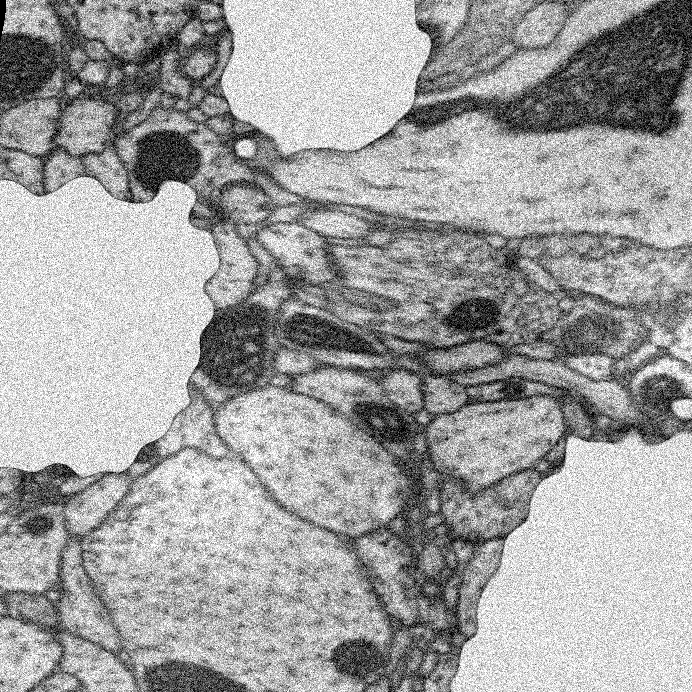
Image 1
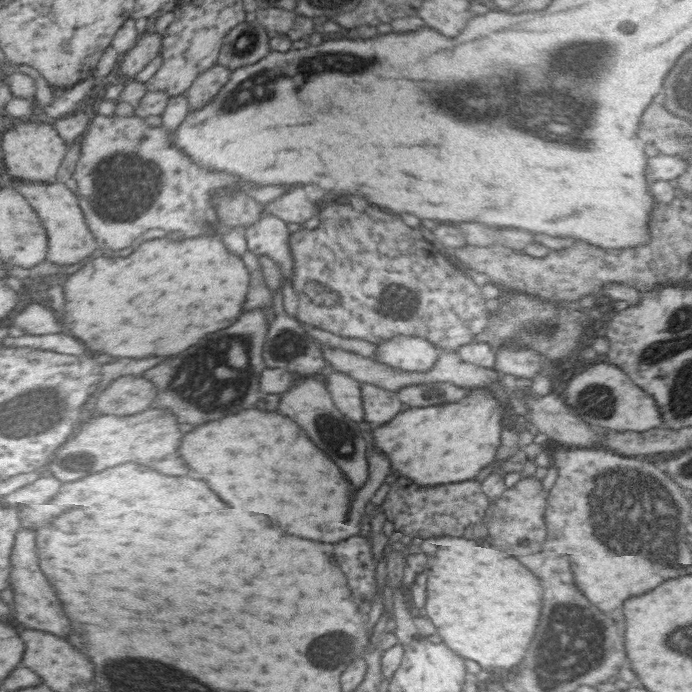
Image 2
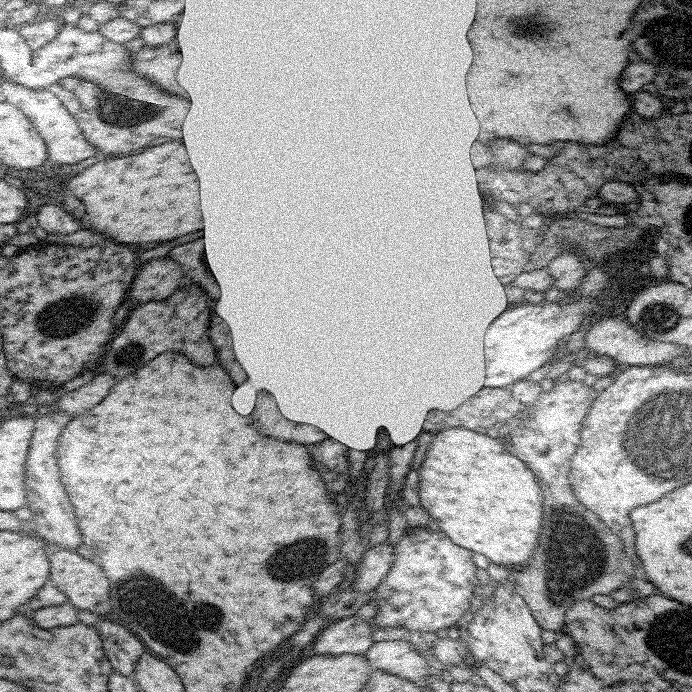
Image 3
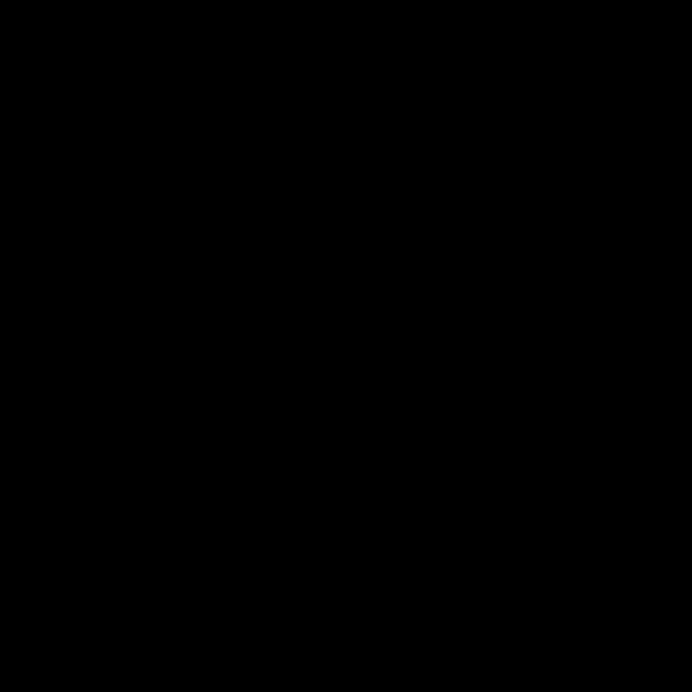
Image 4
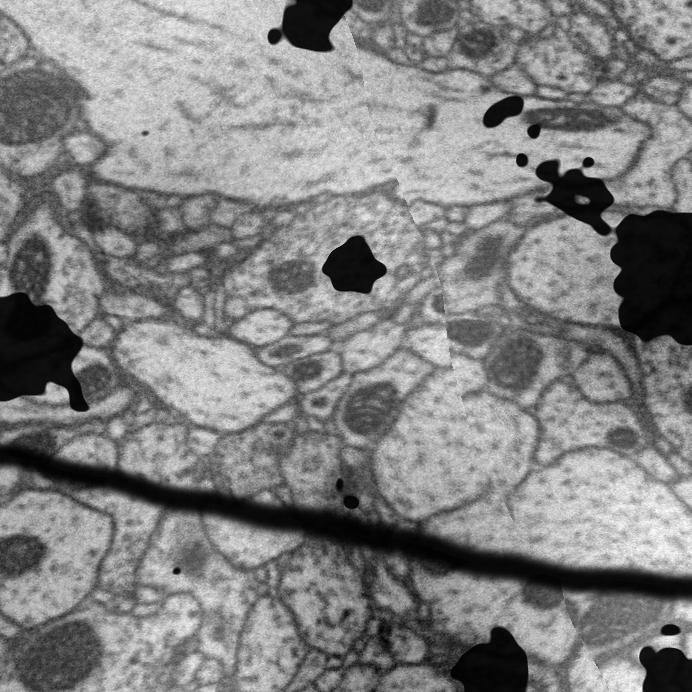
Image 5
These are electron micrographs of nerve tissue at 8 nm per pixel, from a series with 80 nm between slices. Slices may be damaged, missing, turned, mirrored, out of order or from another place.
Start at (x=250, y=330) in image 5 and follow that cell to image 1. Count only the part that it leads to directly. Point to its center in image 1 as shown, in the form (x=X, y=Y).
(x=481, y=354)

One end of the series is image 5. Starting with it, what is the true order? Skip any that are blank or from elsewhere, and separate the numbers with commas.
5, 3, 2, 1

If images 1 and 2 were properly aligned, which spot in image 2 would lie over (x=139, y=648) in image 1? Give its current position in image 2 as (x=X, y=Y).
(x=95, y=643)

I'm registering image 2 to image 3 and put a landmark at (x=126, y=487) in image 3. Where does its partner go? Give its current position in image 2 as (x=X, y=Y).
(x=121, y=573)

